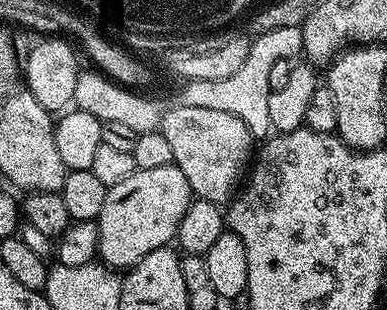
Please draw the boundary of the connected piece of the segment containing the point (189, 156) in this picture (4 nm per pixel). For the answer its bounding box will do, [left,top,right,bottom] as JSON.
[159,103,254,205]

